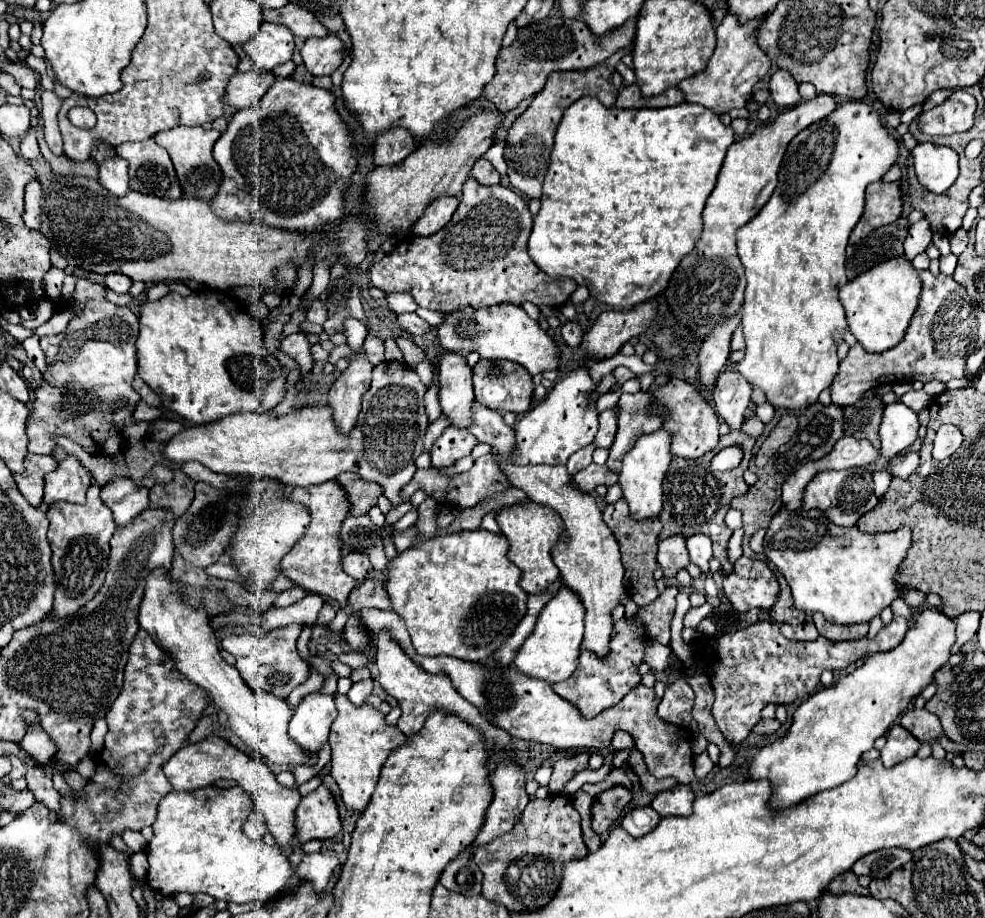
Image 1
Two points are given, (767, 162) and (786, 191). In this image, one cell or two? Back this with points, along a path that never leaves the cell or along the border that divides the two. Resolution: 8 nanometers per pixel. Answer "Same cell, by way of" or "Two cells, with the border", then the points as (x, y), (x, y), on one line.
Two cells, with the border (743, 225), (746, 225), (748, 221), (754, 220), (754, 217), (768, 202), (774, 189), (776, 189), (778, 173), (790, 141), (800, 131), (809, 127)

